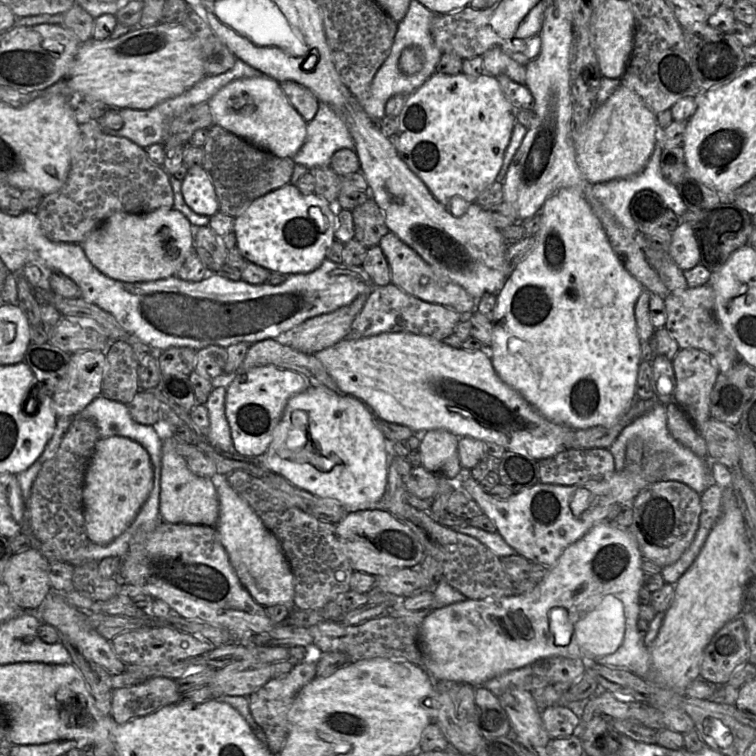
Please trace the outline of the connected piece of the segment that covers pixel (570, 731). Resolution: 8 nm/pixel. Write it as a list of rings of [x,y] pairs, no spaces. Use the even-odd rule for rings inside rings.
[[[552,705],[541,709],[541,718],[551,739],[567,738],[577,734],[580,716],[565,705]]]

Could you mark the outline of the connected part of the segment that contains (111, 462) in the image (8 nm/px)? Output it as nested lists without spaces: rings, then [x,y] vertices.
[[[126,437],[101,438],[90,457],[84,478],[83,506],[90,542],[107,545],[126,532],[148,499],[153,485],[149,453]]]

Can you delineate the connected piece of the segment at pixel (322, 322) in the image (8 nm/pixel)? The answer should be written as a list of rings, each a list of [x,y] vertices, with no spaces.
[[[357,297],[352,303],[330,313],[311,318],[282,333],[275,340],[307,354],[315,354],[349,337],[352,324],[367,297]]]

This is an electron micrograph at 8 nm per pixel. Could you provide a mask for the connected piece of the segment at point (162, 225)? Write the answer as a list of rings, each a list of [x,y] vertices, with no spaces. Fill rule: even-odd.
[[[174,208],[146,213],[117,212],[81,244],[87,258],[106,276],[123,282],[144,282],[175,276],[194,249],[193,225]]]

